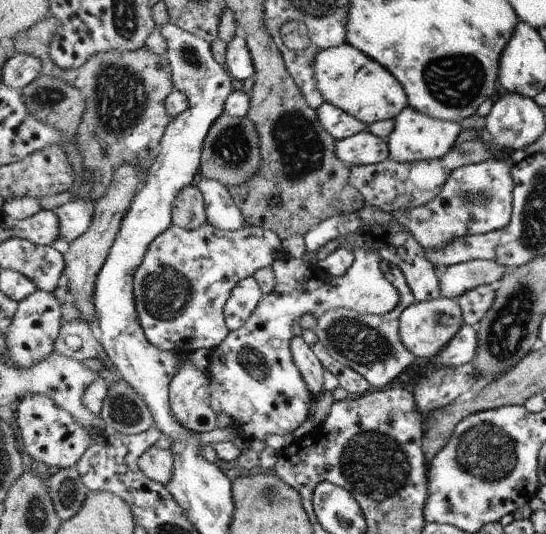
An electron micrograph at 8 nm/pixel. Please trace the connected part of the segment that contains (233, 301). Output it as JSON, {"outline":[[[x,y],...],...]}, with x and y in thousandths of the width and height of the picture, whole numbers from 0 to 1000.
{"outline":[[[463,517],[449,521],[427,545],[410,575],[410,601],[419,620],[440,616],[484,562],[482,541]]]}

